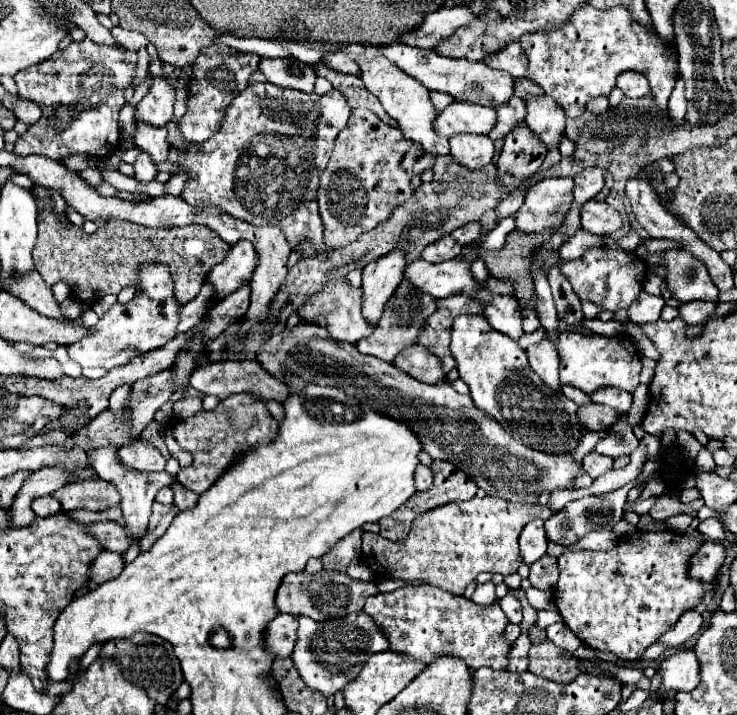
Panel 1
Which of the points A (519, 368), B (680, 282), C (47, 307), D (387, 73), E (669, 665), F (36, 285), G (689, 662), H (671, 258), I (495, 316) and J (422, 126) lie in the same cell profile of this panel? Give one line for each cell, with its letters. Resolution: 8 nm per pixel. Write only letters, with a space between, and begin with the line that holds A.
A
B H
C F
D J
E G
I

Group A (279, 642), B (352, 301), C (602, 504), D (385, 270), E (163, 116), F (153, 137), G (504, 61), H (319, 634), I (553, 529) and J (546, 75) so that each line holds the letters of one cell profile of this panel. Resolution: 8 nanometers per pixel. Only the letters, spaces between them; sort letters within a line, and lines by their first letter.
A
B
C I
D
E
F
G
H
J

